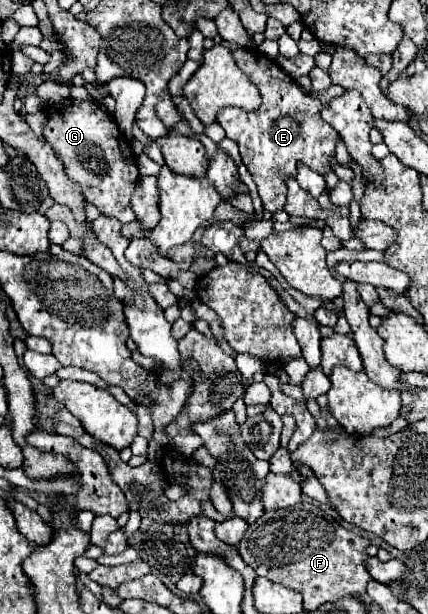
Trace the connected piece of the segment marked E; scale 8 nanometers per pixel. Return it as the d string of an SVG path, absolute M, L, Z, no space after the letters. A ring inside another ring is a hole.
M234 49L232 51L236 65L260 89L262 105L258 111L242 111L237 107L225 107L218 111L218 123L224 127L226 137L234 139L240 147L240 157L246 169L250 171L260 199L270 213L284 209L286 203L286 177L296 177L296 165L304 163L310 169L324 173L330 169L328 157L336 149L338 131L330 127L322 117L322 101L310 97L290 75L286 75L278 63L264 53L254 49Z

